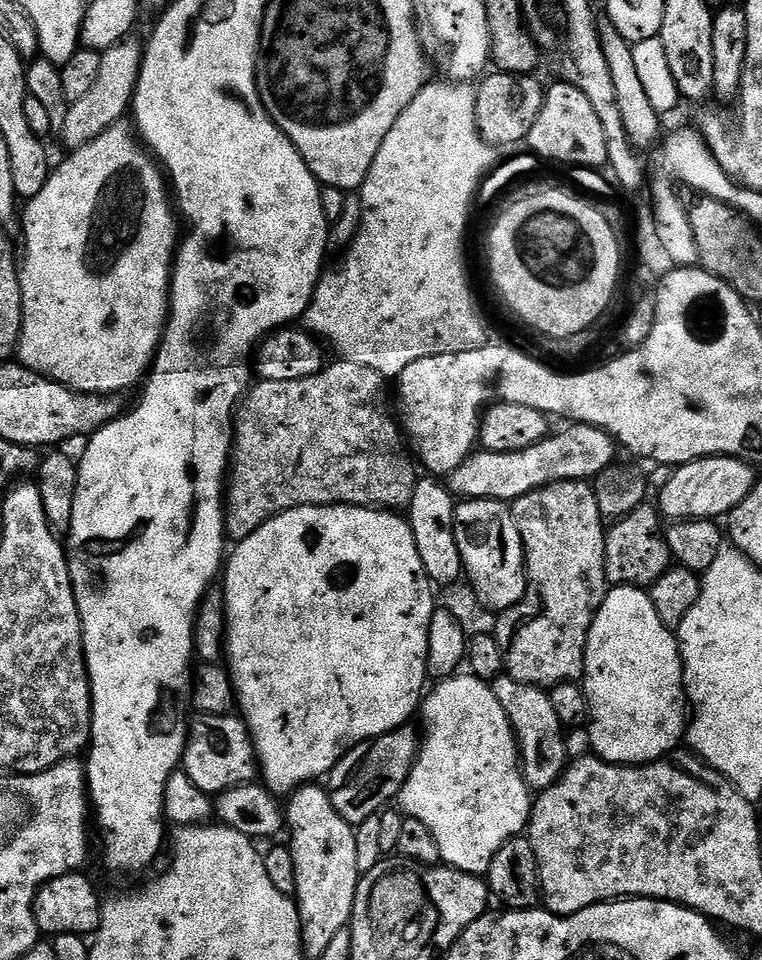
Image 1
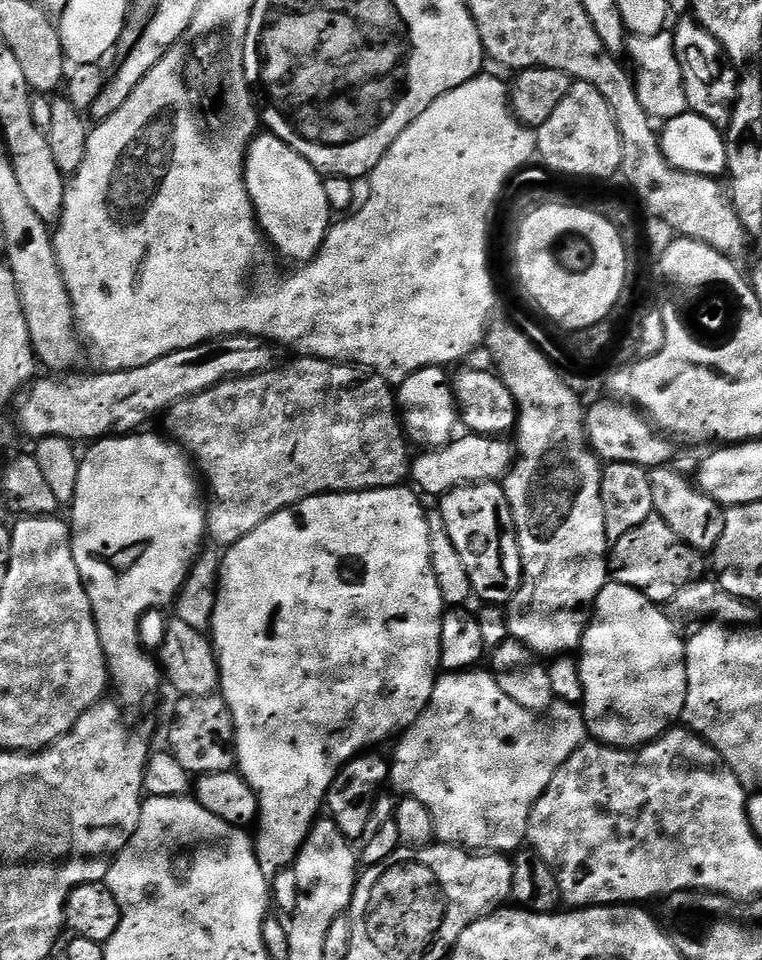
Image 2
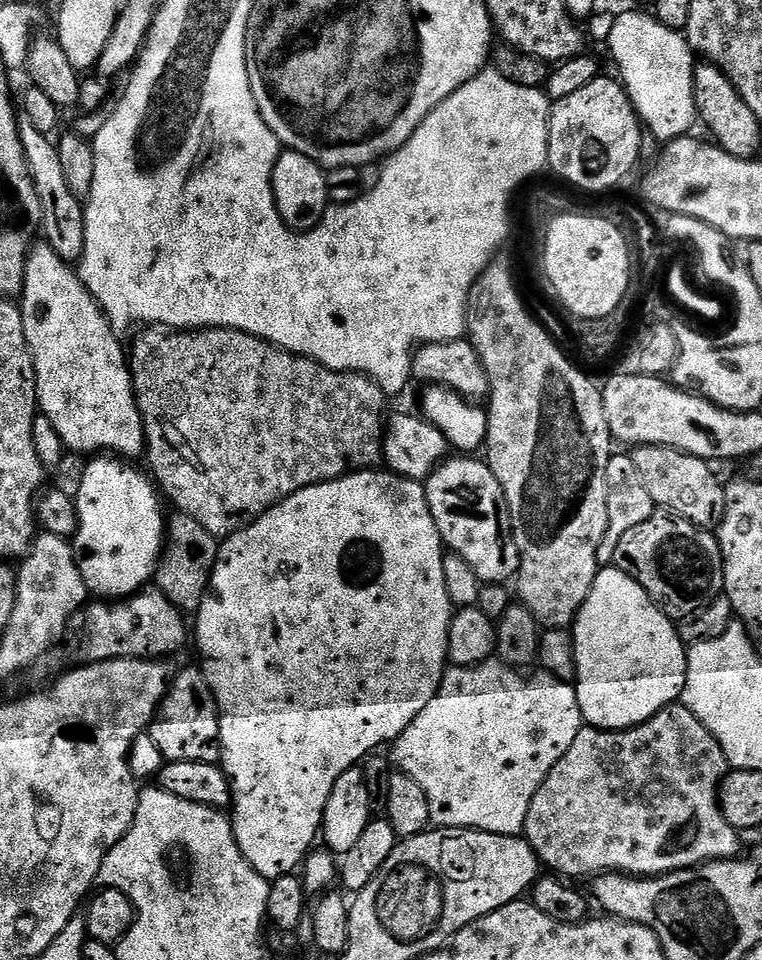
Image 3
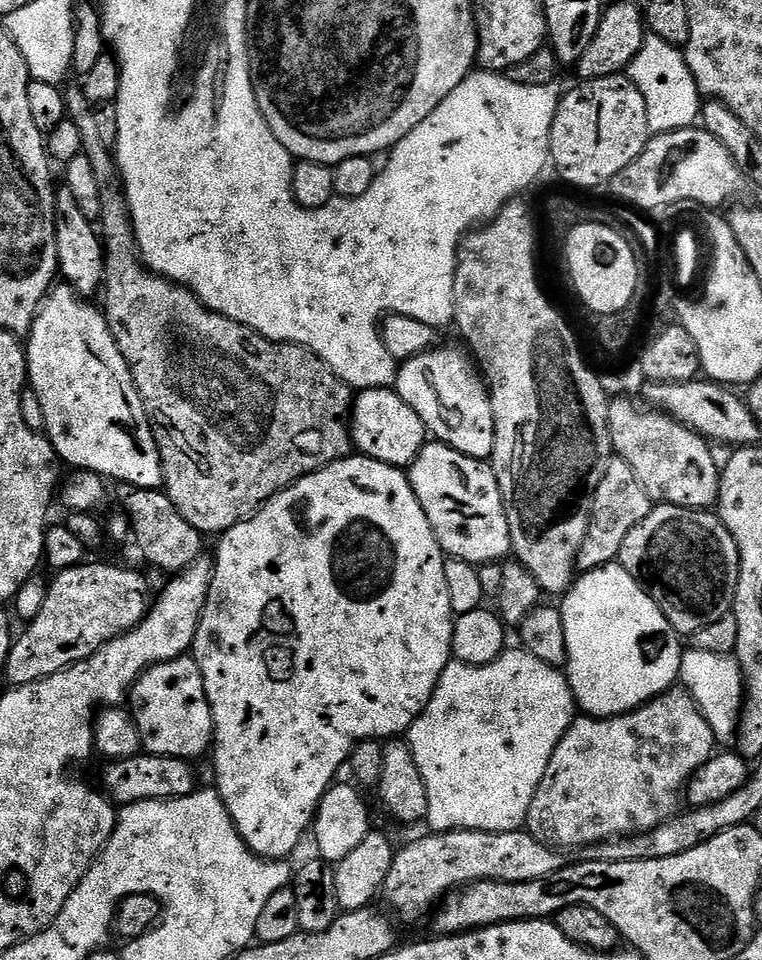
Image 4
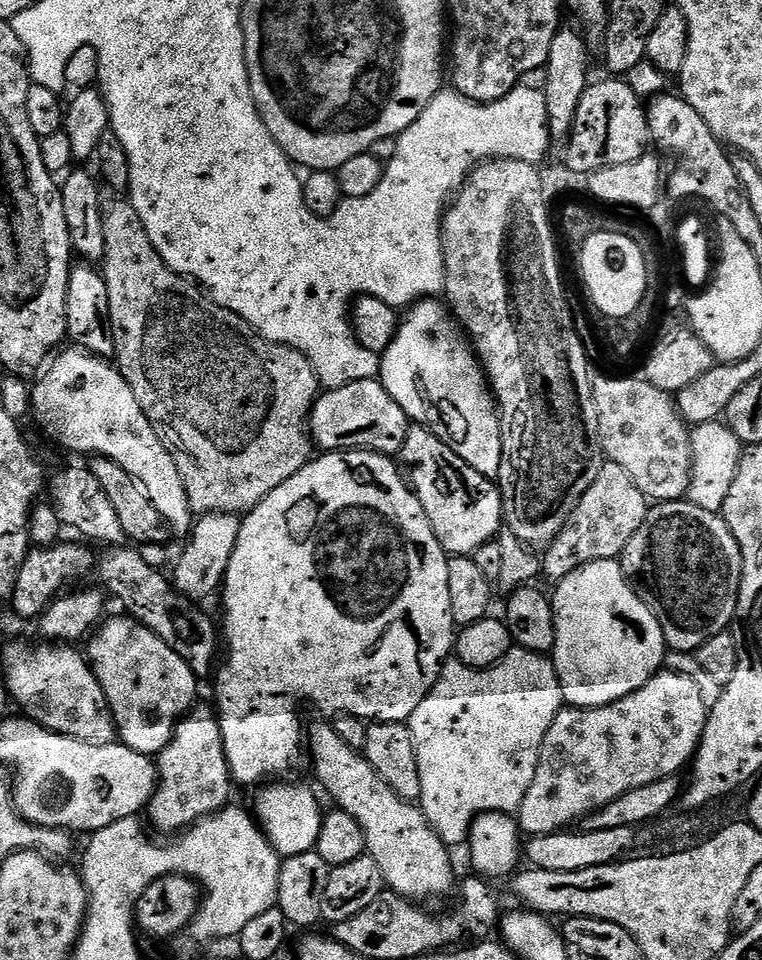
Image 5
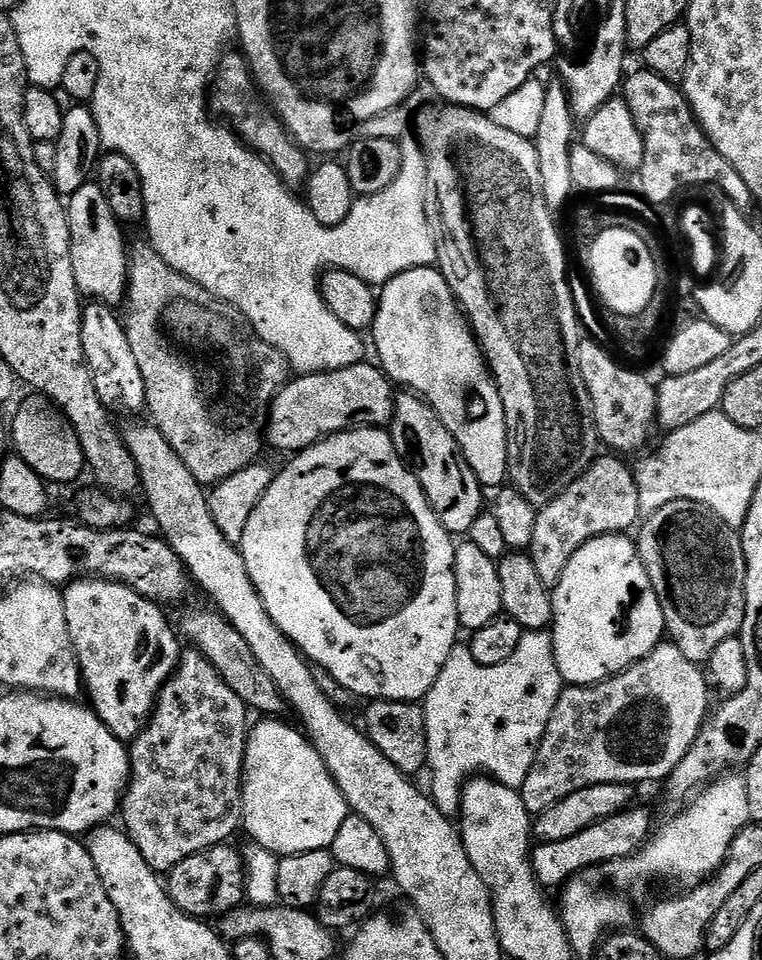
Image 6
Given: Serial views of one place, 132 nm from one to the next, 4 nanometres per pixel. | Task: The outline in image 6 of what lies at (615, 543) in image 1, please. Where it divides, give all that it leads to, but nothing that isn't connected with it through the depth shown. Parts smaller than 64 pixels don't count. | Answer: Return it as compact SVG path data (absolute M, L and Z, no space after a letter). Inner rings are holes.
M675 500L662 506L662 510L651 513L639 525L639 532L640 540L635 541L635 546L640 552L642 566L646 566L646 574L650 578L652 589L658 594L667 639L676 644L678 650L682 650L682 654L690 658L690 662L701 666L707 665L710 654L714 654L716 647L726 642L726 638L736 636L744 621L746 558L737 529L730 527L729 524L723 524L703 504Z

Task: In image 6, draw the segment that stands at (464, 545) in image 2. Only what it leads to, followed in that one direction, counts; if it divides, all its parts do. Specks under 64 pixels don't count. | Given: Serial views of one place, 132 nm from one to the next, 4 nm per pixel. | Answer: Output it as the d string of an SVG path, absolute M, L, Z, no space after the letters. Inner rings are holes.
M404 390L395 397L395 401L390 435L397 454L415 472L438 522L442 522L445 530L453 534L468 533L482 511L480 503L483 502L485 493L480 479L468 465L468 459L462 454L456 439L448 433L436 411L423 396Z

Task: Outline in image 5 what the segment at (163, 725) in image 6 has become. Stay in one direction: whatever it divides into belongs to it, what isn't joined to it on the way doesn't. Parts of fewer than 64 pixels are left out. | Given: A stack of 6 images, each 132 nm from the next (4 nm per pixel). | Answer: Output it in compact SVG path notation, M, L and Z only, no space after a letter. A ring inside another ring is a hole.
M196 706L191 709L177 723L172 740L160 751L160 755L155 757L154 763L158 773L158 783L156 793L152 796L152 801L148 803L146 816L149 816L164 834L179 834L192 824L197 824L204 816L211 816L213 812L220 812L223 808L229 807L234 789L232 771L228 768L228 759L224 749L224 735L220 729L220 721L217 713L211 707L200 708Z

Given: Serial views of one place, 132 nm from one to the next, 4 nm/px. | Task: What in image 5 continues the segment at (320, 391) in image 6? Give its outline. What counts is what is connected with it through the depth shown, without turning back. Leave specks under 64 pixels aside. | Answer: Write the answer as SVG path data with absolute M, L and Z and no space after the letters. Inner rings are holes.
M379 379L375 380L359 380L358 382L350 382L346 386L338 386L337 388L330 388L321 391L320 395L316 398L316 405L313 406L311 414L308 416L308 431L312 437L313 445L317 449L323 450L324 452L343 452L345 450L363 450L366 452L379 452L382 456L389 458L395 457L402 445L406 440L406 434L410 427L409 413L402 410L402 406L398 406L398 402L394 402L394 398L390 398L390 394L385 390L383 384L380 383Z

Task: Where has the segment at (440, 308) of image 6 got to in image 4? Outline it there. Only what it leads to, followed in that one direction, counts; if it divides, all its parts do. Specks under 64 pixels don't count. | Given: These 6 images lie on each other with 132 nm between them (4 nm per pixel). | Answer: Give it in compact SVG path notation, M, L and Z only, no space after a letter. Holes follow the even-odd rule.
M437 346L405 360L399 365L394 391L416 411L439 443L449 444L475 460L487 461L494 450L492 397L481 373L465 356L452 348Z

